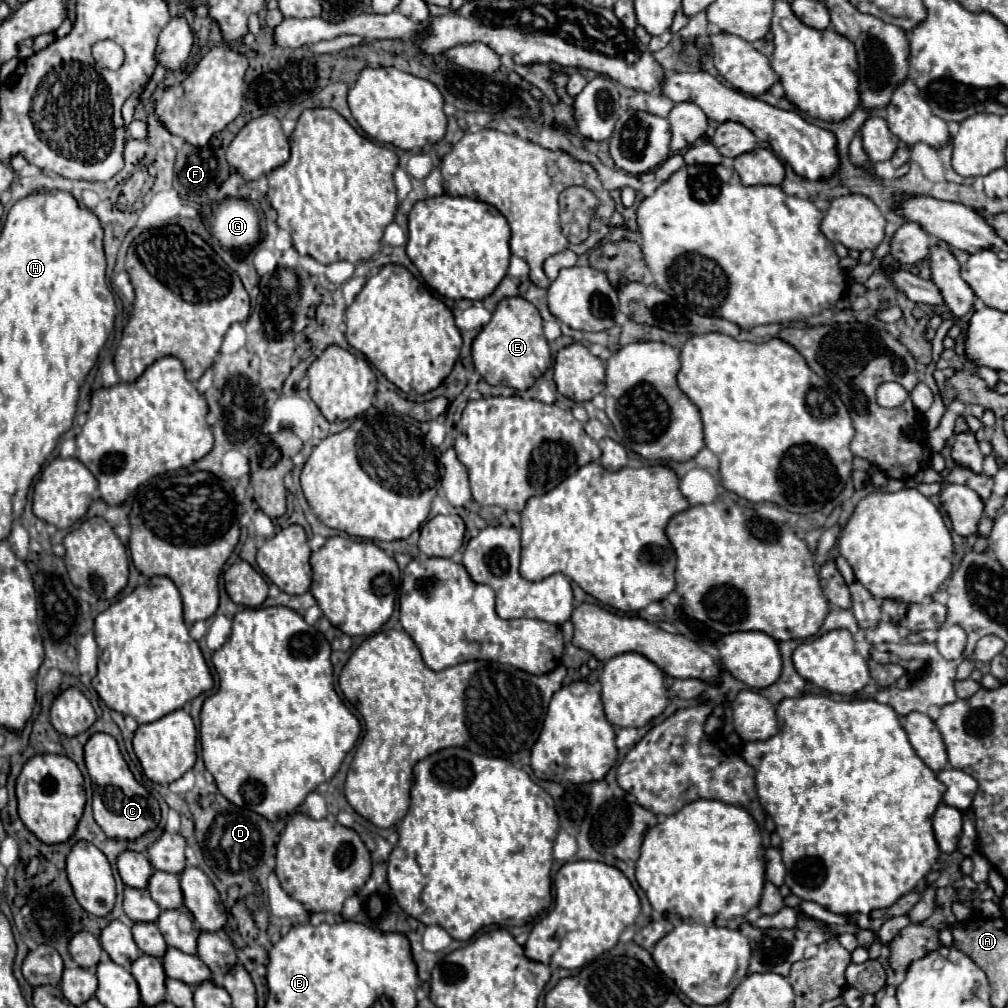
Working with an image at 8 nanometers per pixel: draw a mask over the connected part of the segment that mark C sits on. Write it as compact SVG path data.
M95 733L87 741L85 765L93 783L93 817L107 837L115 841L135 841L159 825L161 809L157 799L135 781L117 747L117 741L111 735Z

